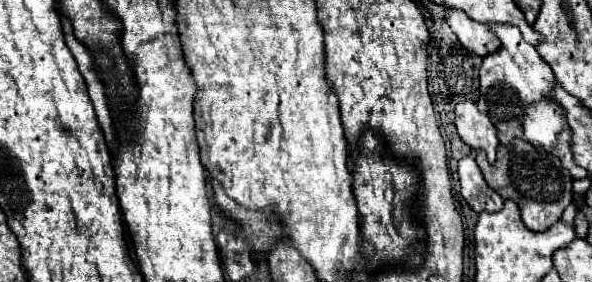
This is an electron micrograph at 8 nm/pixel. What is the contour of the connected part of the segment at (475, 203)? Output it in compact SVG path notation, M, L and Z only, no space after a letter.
M467 155L459 161L459 181L461 181L461 195L475 213L483 211L493 213L503 207L501 195L489 189L473 155Z

